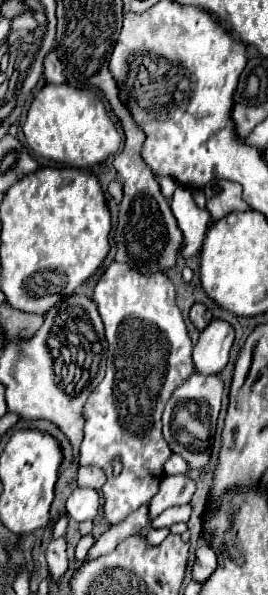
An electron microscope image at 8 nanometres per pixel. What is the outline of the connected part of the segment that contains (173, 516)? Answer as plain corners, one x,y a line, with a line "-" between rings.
189,505
171,507
171,509
163,511
159,517
155,517
155,519
151,521
151,525
153,525
153,527
171,527
171,525
181,523
181,521
187,523
189,515
191,515
191,507
189,507

